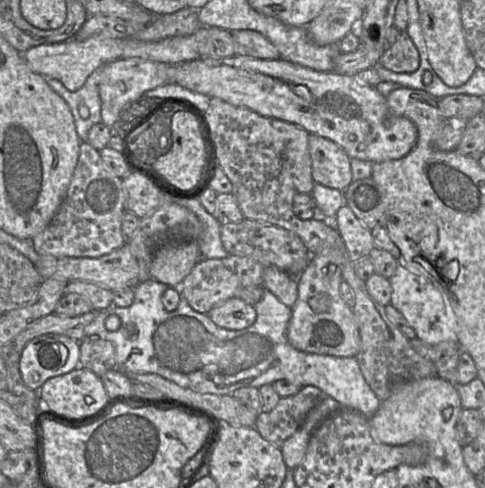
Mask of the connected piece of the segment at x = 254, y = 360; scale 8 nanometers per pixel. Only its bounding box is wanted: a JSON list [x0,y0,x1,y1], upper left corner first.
[84,278,381,417]

